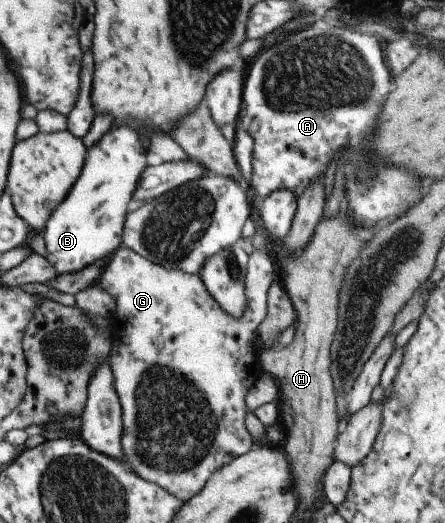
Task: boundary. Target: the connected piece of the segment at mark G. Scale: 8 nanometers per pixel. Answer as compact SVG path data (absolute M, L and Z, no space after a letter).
M125 246L113 252L97 280L115 300L115 312L109 317L112 344L108 360L122 414L123 460L139 478L166 490L182 503L195 496L215 470L247 454L253 445L244 424L245 395L263 372L255 350L259 347L256 330L265 315L268 288L278 274L264 250L249 254L246 272L243 290L247 306L239 318L225 314L217 306L199 275L175 268L165 270Z

